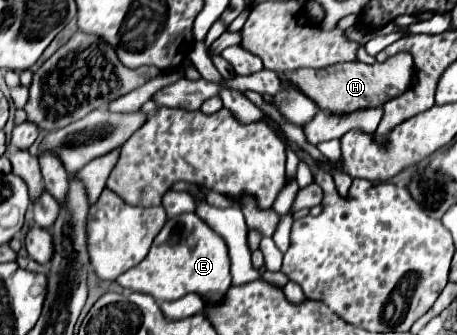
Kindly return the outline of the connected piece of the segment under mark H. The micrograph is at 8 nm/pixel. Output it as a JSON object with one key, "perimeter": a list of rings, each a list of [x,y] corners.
{"perimeter":[[[400,52],[385,60],[383,64],[363,64],[363,62],[343,62],[321,70],[301,68],[295,72],[281,74],[283,82],[295,84],[303,94],[307,94],[321,110],[335,112],[355,112],[361,108],[377,108],[395,96],[401,96],[411,87],[414,71],[413,57],[408,52]]]}

